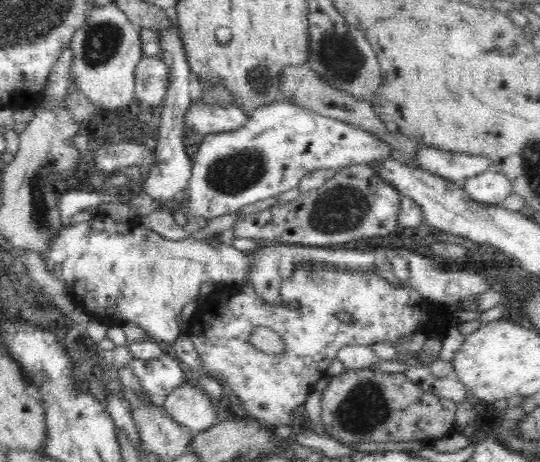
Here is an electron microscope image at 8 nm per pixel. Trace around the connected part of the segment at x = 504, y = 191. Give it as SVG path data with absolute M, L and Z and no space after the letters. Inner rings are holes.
M496 169L484 171L464 180L461 184L473 201L491 206L503 203L502 201L513 193L510 181Z

